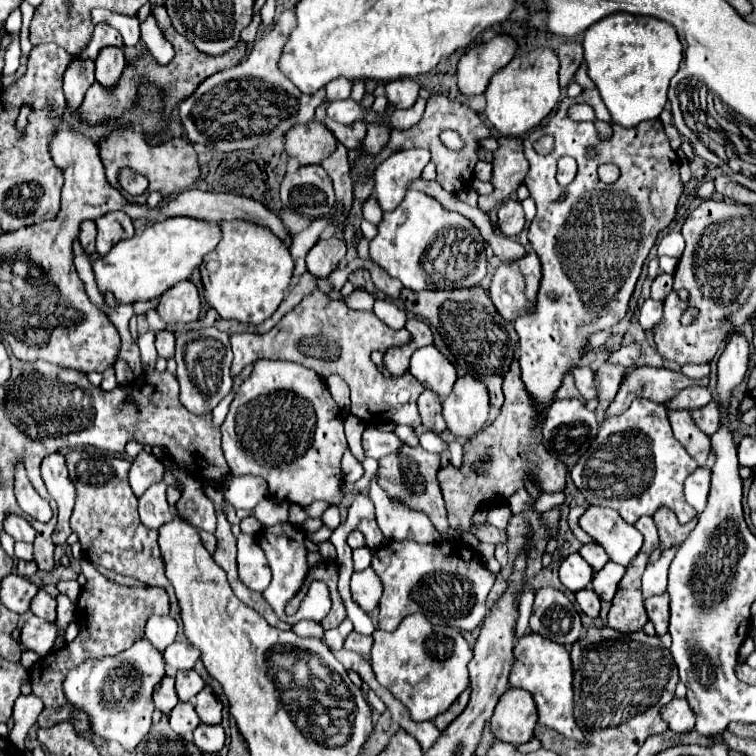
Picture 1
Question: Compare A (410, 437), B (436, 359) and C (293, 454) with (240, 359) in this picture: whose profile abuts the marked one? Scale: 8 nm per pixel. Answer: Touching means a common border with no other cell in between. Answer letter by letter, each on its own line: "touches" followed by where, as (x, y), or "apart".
A: touches (408, 426)
B: touches (416, 379)
C: touches (293, 361)

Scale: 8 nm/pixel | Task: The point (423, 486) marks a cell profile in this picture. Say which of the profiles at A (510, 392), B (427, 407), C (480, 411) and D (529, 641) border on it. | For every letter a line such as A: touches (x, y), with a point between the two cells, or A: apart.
A: touches (443, 497)
B: apart
C: apart
D: apart

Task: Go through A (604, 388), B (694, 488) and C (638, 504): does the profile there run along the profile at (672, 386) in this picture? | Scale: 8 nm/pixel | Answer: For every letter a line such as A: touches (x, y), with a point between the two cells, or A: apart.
A: touches (618, 388)
B: apart
C: touches (631, 402)

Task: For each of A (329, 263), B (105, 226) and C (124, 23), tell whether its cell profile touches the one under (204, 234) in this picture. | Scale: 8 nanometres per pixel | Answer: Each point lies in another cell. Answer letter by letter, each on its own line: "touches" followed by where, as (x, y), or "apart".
A: apart
B: touches (115, 244)
C: apart

